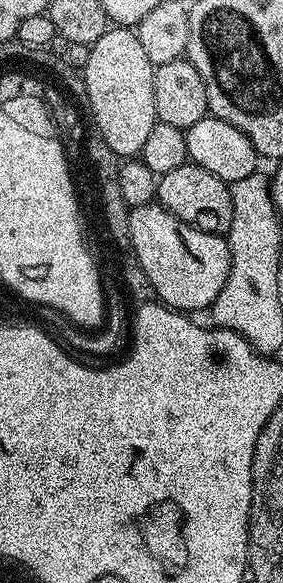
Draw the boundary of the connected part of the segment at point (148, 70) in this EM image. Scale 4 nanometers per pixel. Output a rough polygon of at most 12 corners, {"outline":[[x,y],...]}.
{"outline":[[112,26],[81,68],[94,130],[138,156],[157,122],[155,64]]}

